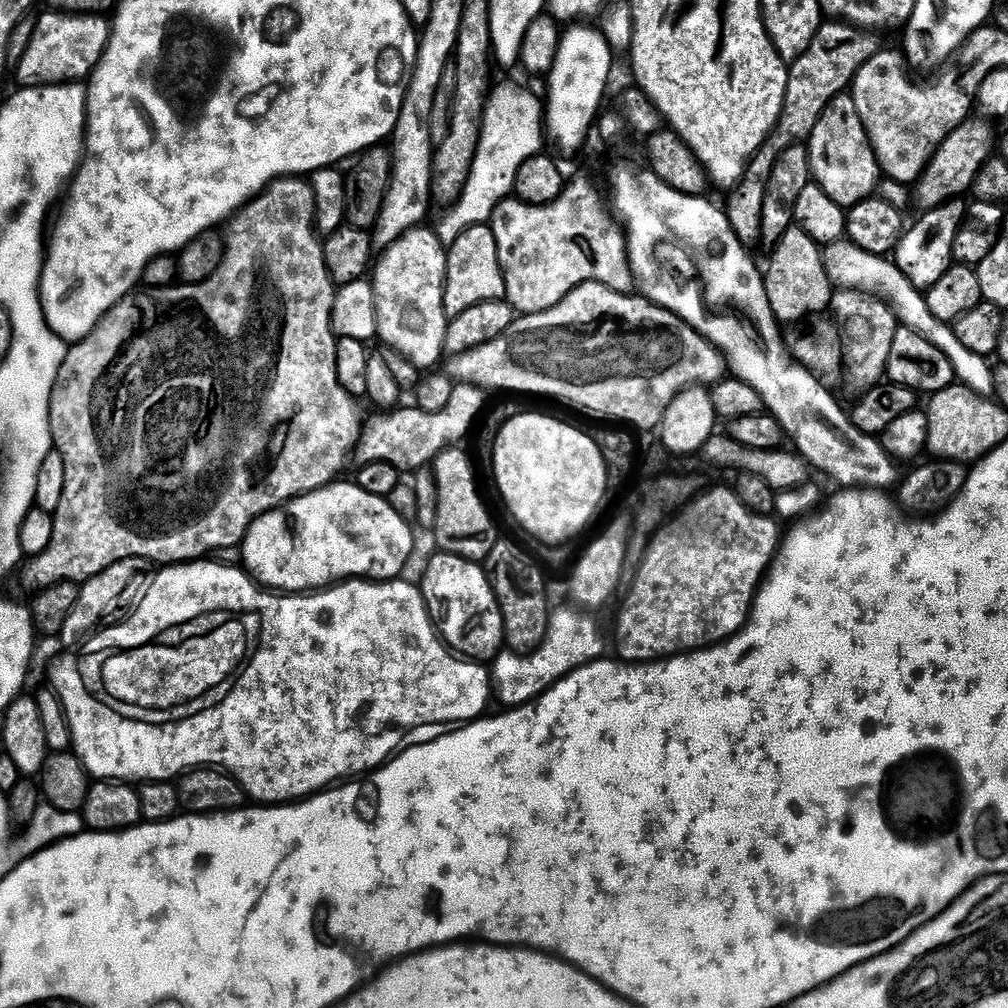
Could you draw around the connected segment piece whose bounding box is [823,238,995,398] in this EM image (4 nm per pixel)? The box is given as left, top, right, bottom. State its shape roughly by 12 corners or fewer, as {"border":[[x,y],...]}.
{"border":[[846,238],[823,253],[835,287],[877,290],[903,327],[950,358],[957,379],[995,393],[985,357],[931,314],[893,261]]}

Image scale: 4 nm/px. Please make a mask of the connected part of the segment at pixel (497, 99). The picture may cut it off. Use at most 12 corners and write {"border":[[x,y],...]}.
{"border":[[491,89],[458,204],[434,231],[449,248],[487,223],[543,148],[544,110]]}

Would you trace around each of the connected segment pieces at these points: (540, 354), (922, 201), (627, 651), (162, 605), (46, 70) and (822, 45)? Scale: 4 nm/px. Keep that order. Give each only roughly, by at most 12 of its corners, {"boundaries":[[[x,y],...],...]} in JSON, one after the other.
{"boundaries":[[[579,284],[448,356],[481,390],[533,392],[633,429],[725,379],[670,310]],[[958,126],[916,181],[931,210],[971,193],[994,152],[991,128]],[[731,487],[639,561],[624,662],[735,636],[782,543]],[[180,562],[53,666],[89,777],[299,802],[489,711],[417,585]],[[45,13],[14,76],[87,81],[108,49],[100,14]],[[821,23],[788,70],[780,120],[726,203],[759,241],[774,166],[882,50],[875,31]]]}

